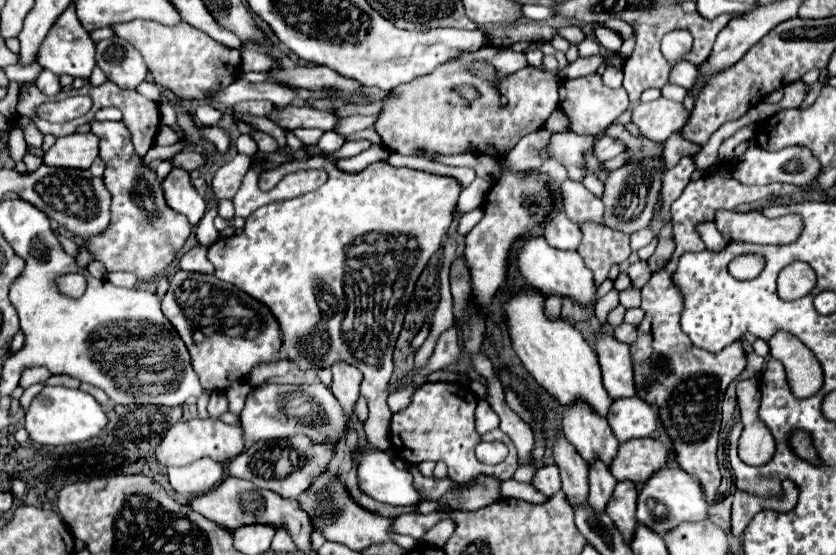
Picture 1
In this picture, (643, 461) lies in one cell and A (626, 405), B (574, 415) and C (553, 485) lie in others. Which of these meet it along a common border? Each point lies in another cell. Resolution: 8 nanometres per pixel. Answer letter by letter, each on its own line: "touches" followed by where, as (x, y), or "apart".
A: touches (633, 438)
B: touches (615, 455)
C: apart

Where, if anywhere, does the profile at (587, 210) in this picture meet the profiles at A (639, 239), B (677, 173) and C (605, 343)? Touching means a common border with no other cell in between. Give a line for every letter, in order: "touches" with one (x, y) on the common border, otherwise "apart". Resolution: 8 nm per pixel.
A: apart
B: apart
C: apart

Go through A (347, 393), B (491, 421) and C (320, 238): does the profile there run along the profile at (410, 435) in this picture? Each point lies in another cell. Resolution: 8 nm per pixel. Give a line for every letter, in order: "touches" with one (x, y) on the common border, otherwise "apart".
A: apart
B: touches (474, 423)
C: touches (389, 433)

